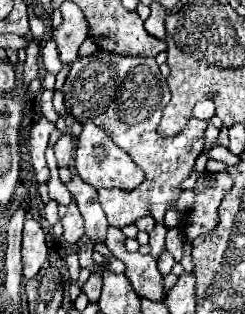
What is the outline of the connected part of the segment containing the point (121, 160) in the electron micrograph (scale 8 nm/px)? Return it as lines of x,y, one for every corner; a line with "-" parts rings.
86,124
76,148
76,172
82,180
86,180
94,188
120,188
120,190
134,190
142,184
144,174
142,170
132,162
132,158
120,150
112,138
98,126

